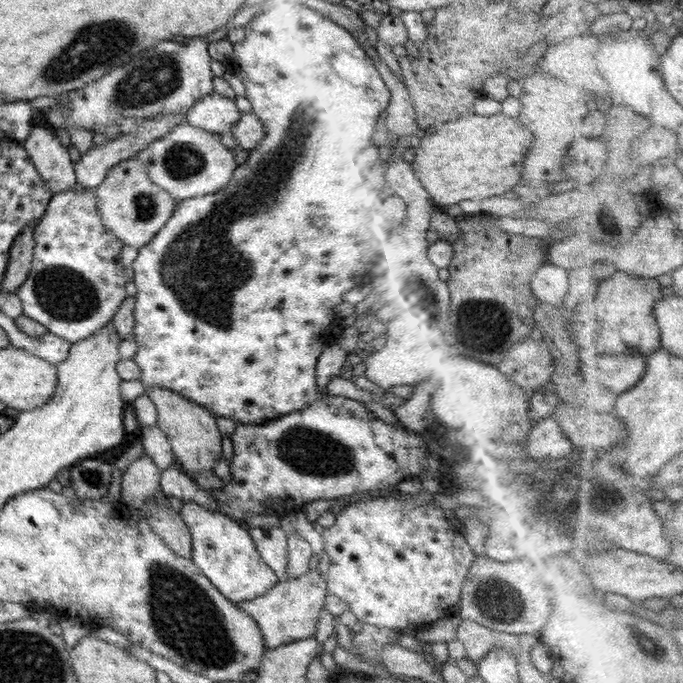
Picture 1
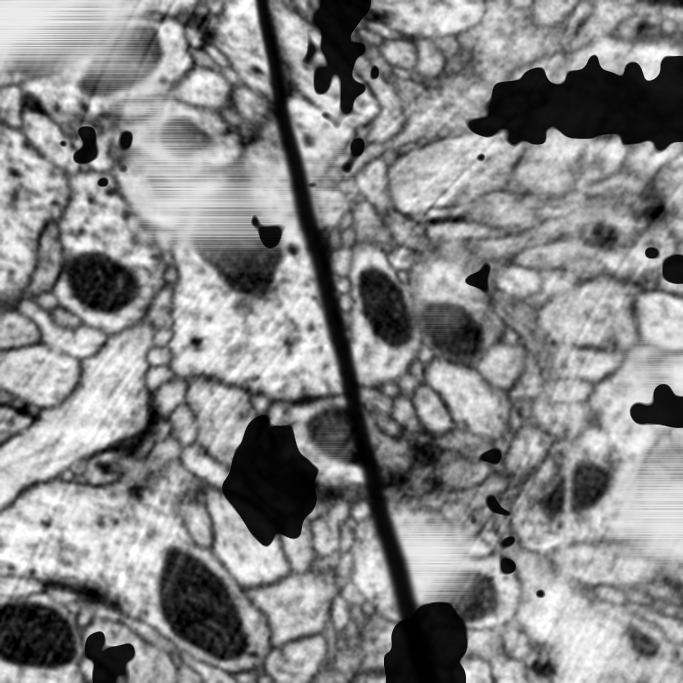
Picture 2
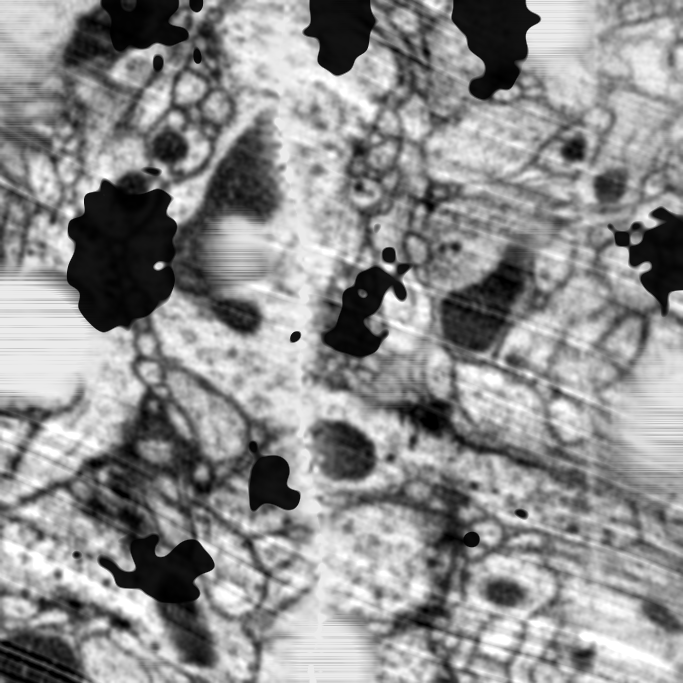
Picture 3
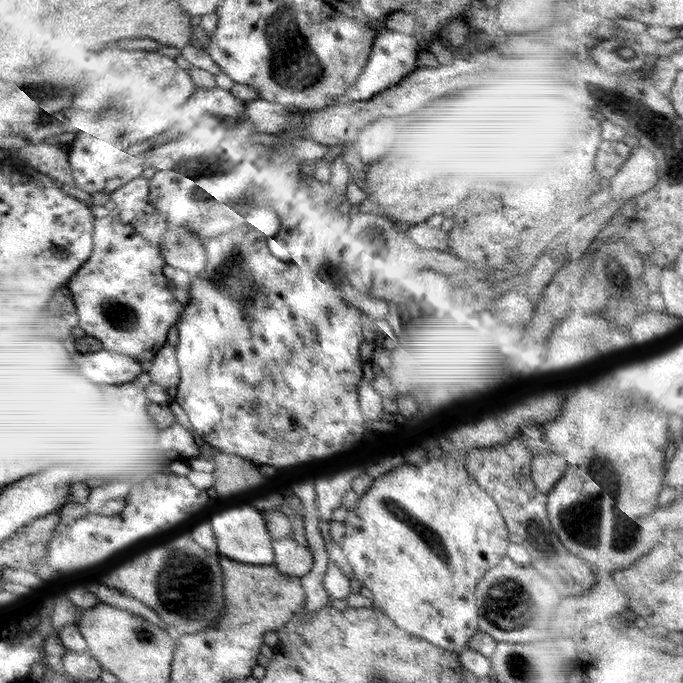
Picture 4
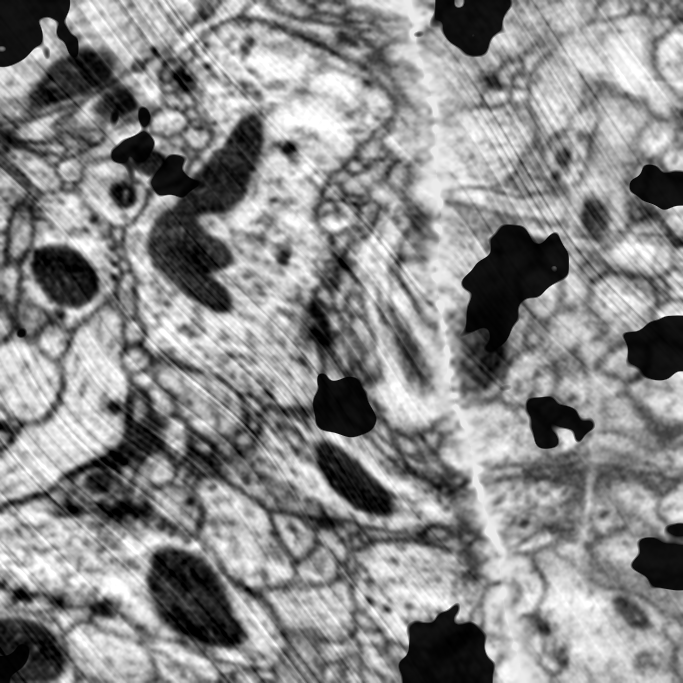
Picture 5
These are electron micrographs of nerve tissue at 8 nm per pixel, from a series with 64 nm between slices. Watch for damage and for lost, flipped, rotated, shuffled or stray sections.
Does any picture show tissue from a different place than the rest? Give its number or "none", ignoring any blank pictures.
none

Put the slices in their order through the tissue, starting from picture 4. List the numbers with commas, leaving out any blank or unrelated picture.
4, 2, 1, 5, 3

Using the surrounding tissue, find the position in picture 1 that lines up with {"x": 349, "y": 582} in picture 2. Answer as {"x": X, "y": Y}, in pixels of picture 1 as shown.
{"x": 328, "y": 588}

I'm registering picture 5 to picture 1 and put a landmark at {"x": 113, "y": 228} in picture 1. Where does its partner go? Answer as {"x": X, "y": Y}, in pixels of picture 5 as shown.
{"x": 102, "y": 215}

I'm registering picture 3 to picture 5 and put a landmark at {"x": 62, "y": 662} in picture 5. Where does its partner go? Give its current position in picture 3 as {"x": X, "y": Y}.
{"x": 78, "y": 676}

